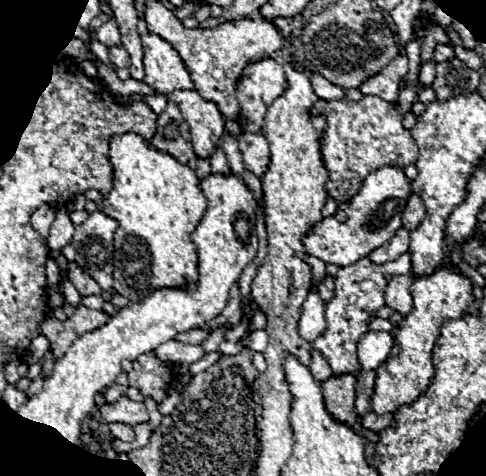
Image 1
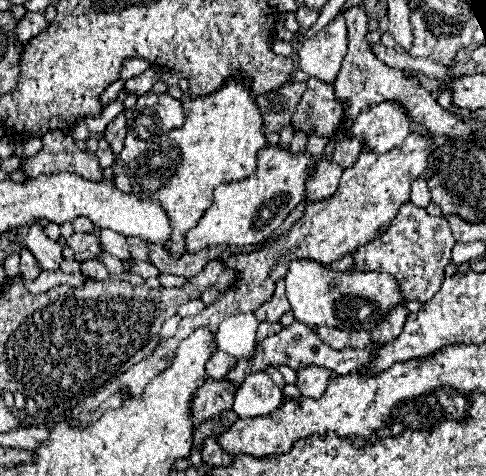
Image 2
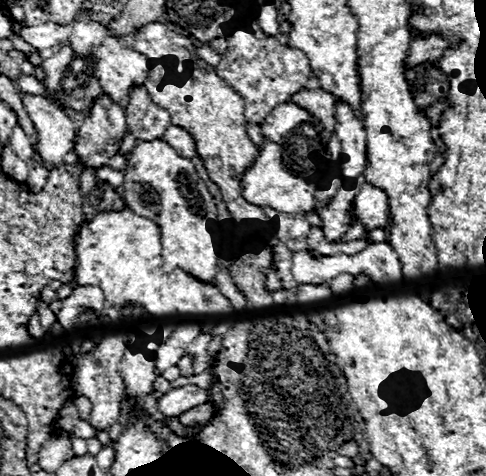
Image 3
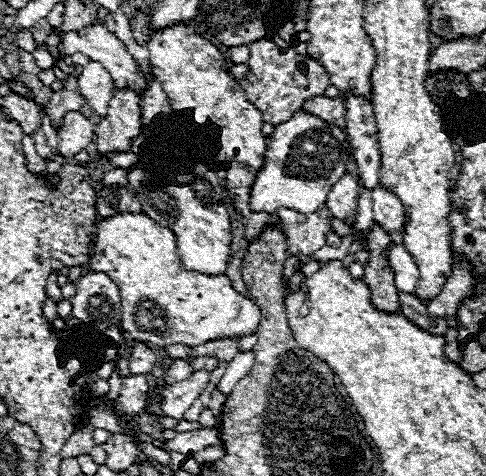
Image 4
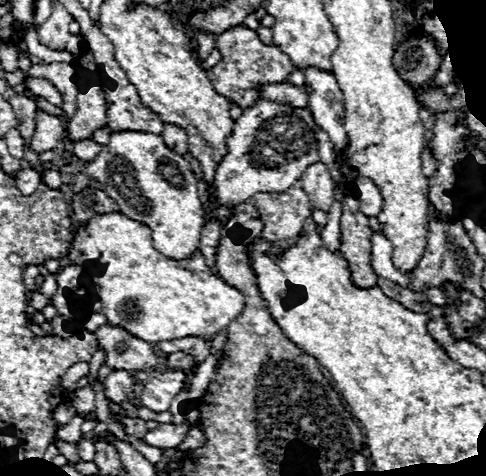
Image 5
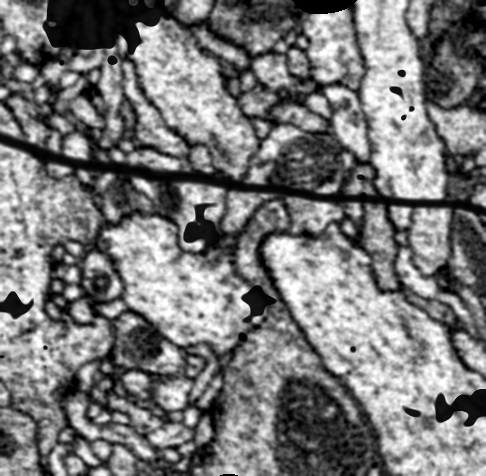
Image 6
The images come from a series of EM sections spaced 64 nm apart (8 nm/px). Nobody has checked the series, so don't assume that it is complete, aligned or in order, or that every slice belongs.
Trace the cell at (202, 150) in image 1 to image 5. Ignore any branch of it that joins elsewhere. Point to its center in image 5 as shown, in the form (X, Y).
(91, 107)

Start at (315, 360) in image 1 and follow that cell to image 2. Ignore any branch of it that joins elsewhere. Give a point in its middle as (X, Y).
(221, 364)

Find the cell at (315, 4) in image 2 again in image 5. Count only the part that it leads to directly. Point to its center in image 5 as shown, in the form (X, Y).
(0, 109)

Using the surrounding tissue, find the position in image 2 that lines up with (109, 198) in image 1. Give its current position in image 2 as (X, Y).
(192, 100)

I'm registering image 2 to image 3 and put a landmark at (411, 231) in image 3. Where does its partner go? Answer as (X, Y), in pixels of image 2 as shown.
(296, 422)

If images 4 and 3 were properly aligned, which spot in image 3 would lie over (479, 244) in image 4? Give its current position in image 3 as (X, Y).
(467, 251)

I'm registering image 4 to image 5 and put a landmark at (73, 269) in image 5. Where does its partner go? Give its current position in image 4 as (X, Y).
(95, 272)

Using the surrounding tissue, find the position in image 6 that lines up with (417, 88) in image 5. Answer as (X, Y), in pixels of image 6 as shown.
(445, 122)

